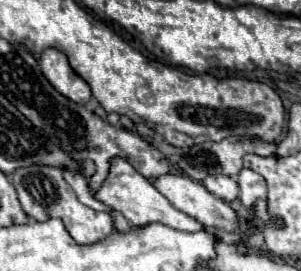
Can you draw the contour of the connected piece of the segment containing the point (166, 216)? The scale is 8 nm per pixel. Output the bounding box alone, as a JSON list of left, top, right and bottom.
[94,158,204,232]

